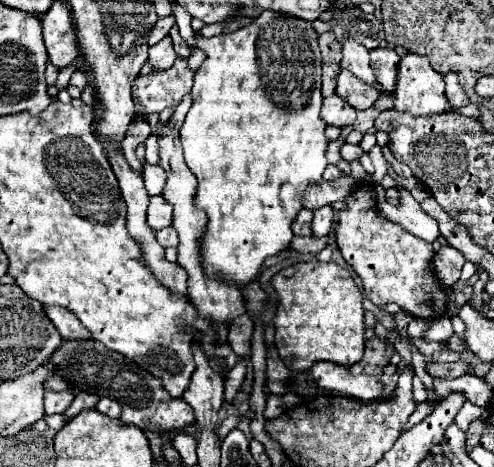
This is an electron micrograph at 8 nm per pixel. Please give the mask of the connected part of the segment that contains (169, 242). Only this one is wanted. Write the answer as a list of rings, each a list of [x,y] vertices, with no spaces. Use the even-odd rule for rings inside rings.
[[[166,228],[166,230],[160,230],[156,232],[156,240],[162,248],[168,248],[168,246],[176,246],[178,244],[178,234],[174,228]]]

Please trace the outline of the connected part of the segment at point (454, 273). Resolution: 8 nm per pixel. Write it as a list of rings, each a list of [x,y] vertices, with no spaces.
[[[442,246],[440,252],[434,256],[434,268],[438,280],[446,286],[452,288],[460,280],[460,270],[464,266],[464,256],[452,246]]]

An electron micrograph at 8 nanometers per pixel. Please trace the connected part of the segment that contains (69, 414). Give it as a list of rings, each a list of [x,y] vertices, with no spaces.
[[[80,392],[76,398],[74,398],[74,402],[64,410],[64,418],[66,420],[72,420],[74,416],[78,416],[82,410],[90,410],[90,408],[94,408],[96,406],[96,402],[98,402],[98,396],[96,394],[88,394],[88,392]]]

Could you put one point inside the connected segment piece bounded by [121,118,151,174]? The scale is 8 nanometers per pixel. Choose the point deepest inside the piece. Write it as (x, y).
(138, 130)

